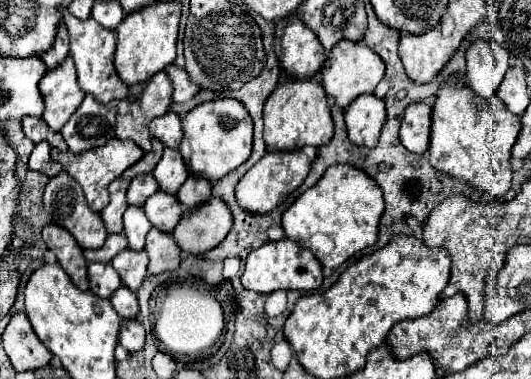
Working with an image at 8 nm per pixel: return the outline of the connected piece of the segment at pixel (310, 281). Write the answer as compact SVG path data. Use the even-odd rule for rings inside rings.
M283 239L283 241L263 243L263 247L253 249L247 255L245 273L241 277L241 283L249 291L265 293L265 295L273 293L277 289L283 289L283 291L289 291L289 289L311 291L311 289L319 289L321 287L323 273L321 273L321 263L315 259L315 255L309 249L299 247L291 239Z

